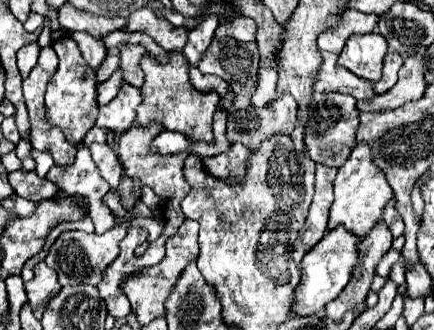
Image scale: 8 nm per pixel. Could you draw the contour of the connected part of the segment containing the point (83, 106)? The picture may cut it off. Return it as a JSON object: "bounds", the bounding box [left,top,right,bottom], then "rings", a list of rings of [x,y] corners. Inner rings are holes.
{"bounds":[46,35,98,143],"rings":[[[64,35],[64,39],[58,39],[52,43],[60,65],[56,75],[50,79],[48,89],[46,89],[46,109],[48,109],[48,119],[56,127],[60,127],[70,143],[80,143],[86,133],[94,127],[96,117],[98,117],[98,103],[96,103],[96,73],[86,65],[82,59],[82,53],[78,45],[72,41],[70,35]]]}

